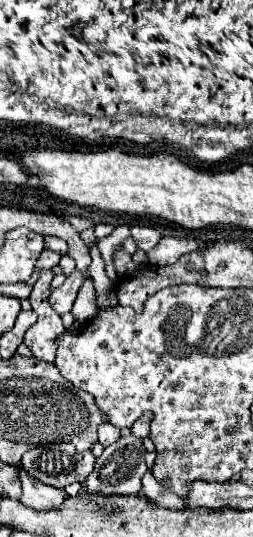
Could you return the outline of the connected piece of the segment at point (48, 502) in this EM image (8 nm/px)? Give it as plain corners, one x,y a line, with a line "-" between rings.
20,470
18,478
22,482
22,498
20,498
20,502
24,506
28,506
28,508
34,508
34,510
58,508
68,498
66,490
50,488
48,484
42,484
42,482
34,480
32,476
28,476
26,470

